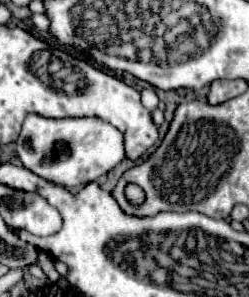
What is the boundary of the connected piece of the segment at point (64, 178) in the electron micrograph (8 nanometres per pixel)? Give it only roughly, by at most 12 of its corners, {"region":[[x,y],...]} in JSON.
{"region":[[27,115],[17,153],[29,171],[83,187],[125,159],[99,117]]}

